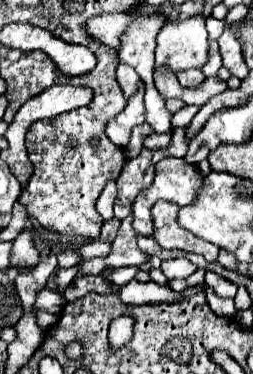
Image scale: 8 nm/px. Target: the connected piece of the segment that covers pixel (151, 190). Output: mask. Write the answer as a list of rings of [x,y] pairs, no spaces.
[[[166,157],[162,161],[156,163],[156,177],[154,177],[154,183],[142,191],[136,201],[134,201],[134,229],[140,233],[140,235],[152,235],[154,233],[154,223],[152,223],[152,205],[158,201],[158,199],[166,199],[166,201],[174,201],[178,205],[190,205],[198,199],[198,193],[202,191],[204,187],[204,175],[198,171],[196,165],[190,165],[186,163],[186,159],[176,159],[176,157]]]

